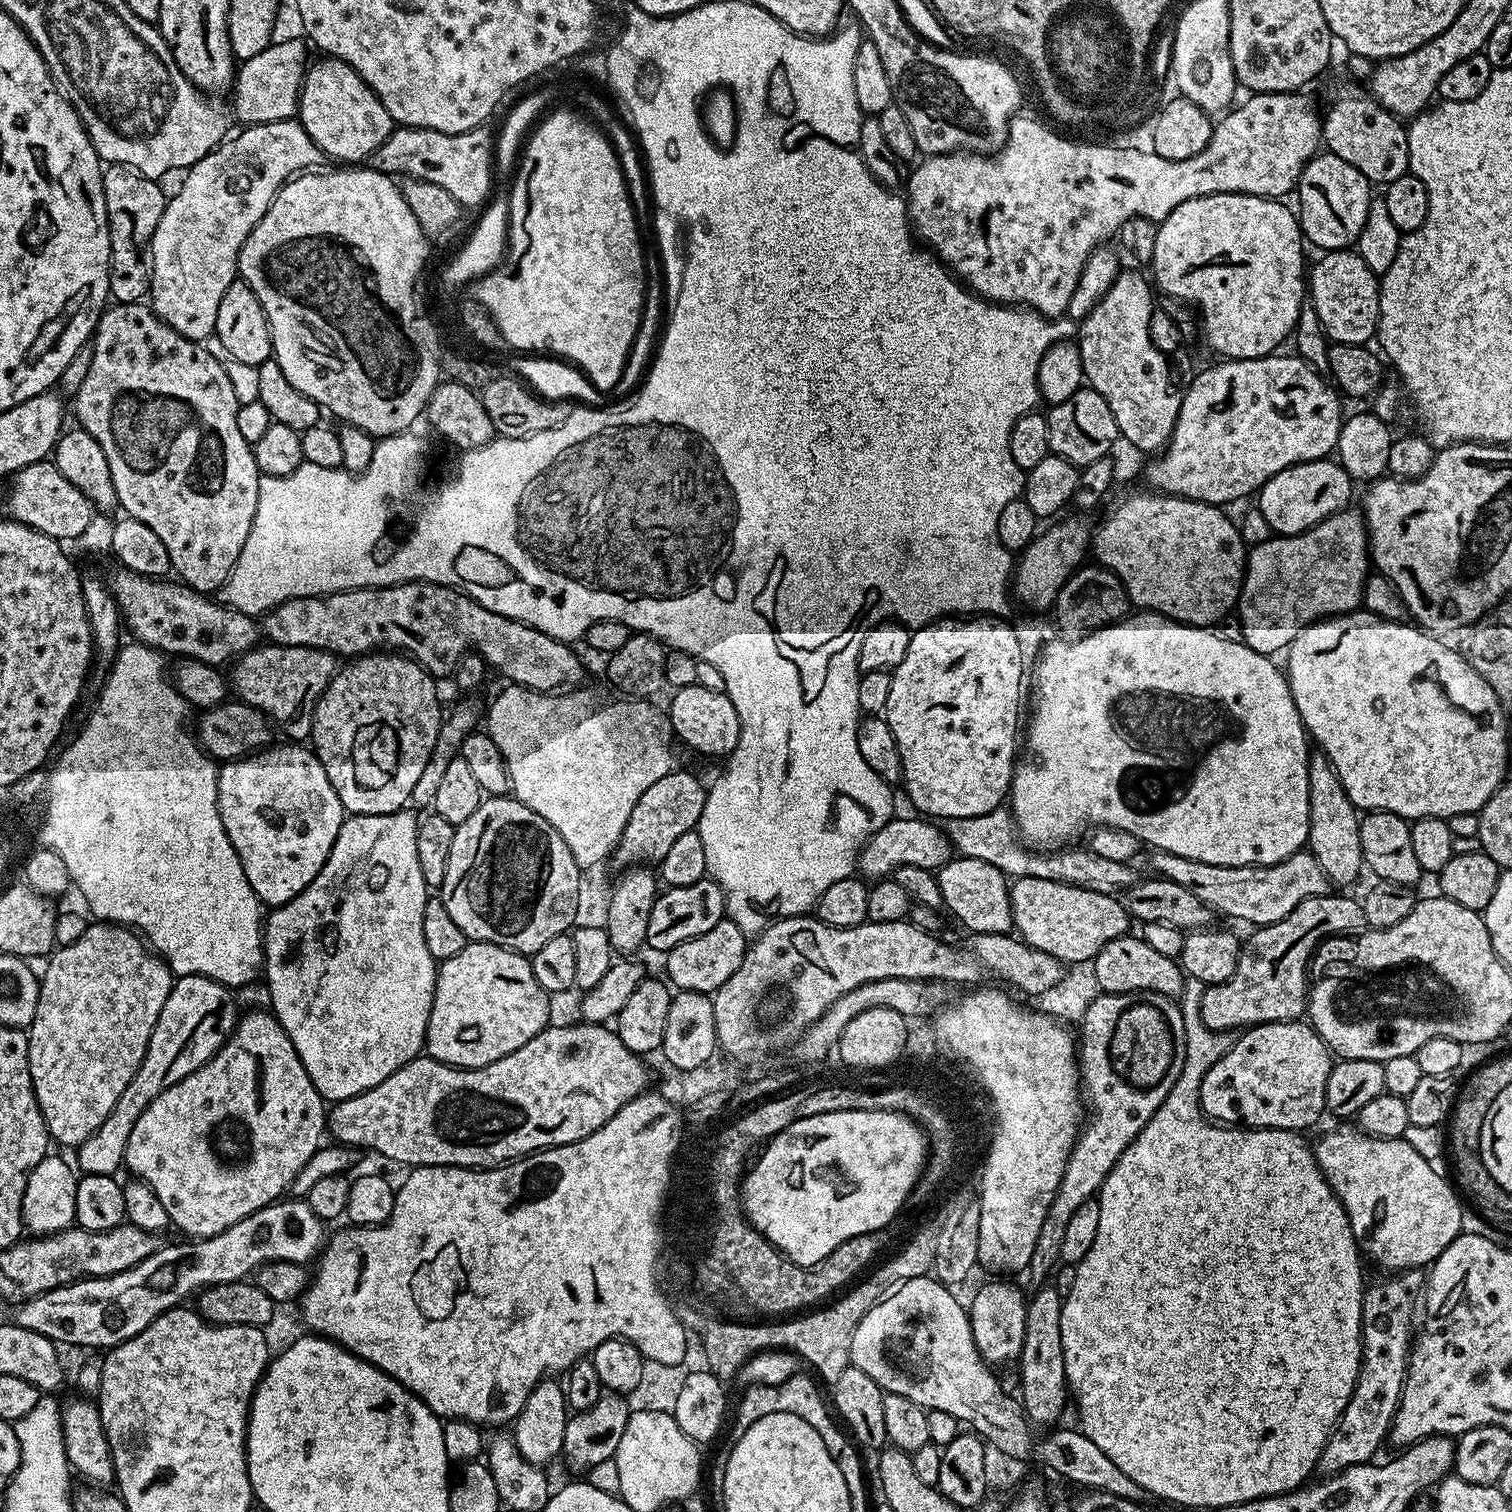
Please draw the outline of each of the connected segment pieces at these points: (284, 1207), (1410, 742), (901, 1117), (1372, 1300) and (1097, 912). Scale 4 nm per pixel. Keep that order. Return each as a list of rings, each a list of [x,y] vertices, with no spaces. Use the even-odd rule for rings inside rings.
[[[281,1198],[274,1204],[258,1209],[254,1214],[242,1218],[234,1226],[222,1230],[216,1236],[193,1239],[188,1244],[165,1243],[150,1258],[122,1270],[122,1274],[113,1276],[90,1276],[82,1280],[73,1280],[70,1284],[33,1296],[30,1300],[17,1303],[10,1316],[11,1323],[26,1330],[34,1330],[46,1338],[55,1340],[57,1345],[77,1344],[80,1348],[104,1348],[111,1350],[134,1338],[146,1326],[150,1326],[164,1312],[183,1305],[187,1296],[195,1297],[201,1290],[221,1284],[251,1277],[256,1269],[270,1260],[285,1260],[295,1264],[307,1265],[308,1259],[321,1251],[326,1240],[325,1225],[310,1210],[307,1199]]]
[[[1357,610],[1355,612],[1347,612],[1344,616],[1330,616],[1322,620],[1316,621],[1314,624],[1308,624],[1292,639],[1292,643],[1286,649],[1286,657],[1288,656],[1288,668],[1286,664],[1286,675],[1288,677],[1288,685],[1290,686],[1290,694],[1294,698],[1294,706],[1298,706],[1298,714],[1304,723],[1304,730],[1308,733],[1313,745],[1320,744],[1319,751],[1334,766],[1334,770],[1338,774],[1338,778],[1342,782],[1342,786],[1346,790],[1346,794],[1350,798],[1352,805],[1357,810],[1369,812],[1393,812],[1399,816],[1403,816],[1405,820],[1413,822],[1428,817],[1447,818],[1454,814],[1466,814],[1467,812],[1479,813],[1480,807],[1487,802],[1490,794],[1494,794],[1494,790],[1498,790],[1504,783],[1508,772],[1508,720],[1504,717],[1504,712],[1500,709],[1501,697],[1495,690],[1488,685],[1488,679],[1484,673],[1479,672],[1477,668],[1472,668],[1470,662],[1459,651],[1456,652],[1448,644],[1443,644],[1443,639],[1437,638],[1435,635],[1429,634],[1419,627],[1413,626],[1408,622],[1397,622],[1394,620],[1381,620],[1379,616],[1367,610]]]
[[[838,1110],[834,1114],[800,1116],[767,1141],[765,1148],[768,1149],[761,1154],[760,1161],[747,1169],[739,1185],[742,1212],[748,1224],[756,1228],[777,1253],[801,1268],[819,1266],[850,1238],[887,1229],[900,1207],[909,1202],[929,1155],[923,1127],[902,1112],[886,1110]]]
[[[1409,1270],[1397,1275],[1392,1280],[1380,1280],[1377,1284],[1369,1283],[1364,1290],[1362,1302],[1362,1326],[1360,1327],[1360,1373],[1356,1379],[1354,1390],[1342,1410],[1336,1427],[1333,1428],[1326,1446],[1322,1450],[1320,1459],[1316,1462],[1316,1472],[1321,1477],[1337,1476],[1342,1470],[1350,1466],[1369,1463],[1372,1456],[1384,1440],[1389,1439],[1392,1431],[1392,1419],[1400,1405],[1400,1395],[1404,1389],[1404,1376],[1408,1372],[1408,1354],[1414,1339],[1414,1324],[1412,1328],[1412,1315],[1418,1312],[1418,1301],[1422,1296],[1422,1289],[1426,1284],[1426,1276],[1423,1271]]]
[[[1021,876],[1010,884],[1012,922],[1024,943],[1063,960],[1065,965],[1084,964],[1096,959],[1098,950],[1129,931],[1130,917],[1115,895],[1082,890],[1046,878]]]

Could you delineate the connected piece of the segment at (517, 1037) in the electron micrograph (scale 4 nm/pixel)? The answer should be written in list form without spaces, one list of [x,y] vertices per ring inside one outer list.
[[[470,942],[461,952],[454,954],[454,958],[445,960],[439,965],[436,974],[434,1002],[430,1010],[430,1022],[426,1026],[426,1038],[424,1039],[427,1055],[444,1064],[451,1064],[453,1068],[484,1068],[490,1062],[498,1062],[498,1058],[506,1058],[510,1054],[514,1054],[522,1046],[526,1046],[526,1042],[530,1042],[530,1038],[537,1036],[543,1028],[549,1027],[548,1015],[551,1014],[552,1008],[548,1005],[548,1000],[550,1000],[550,993],[542,986],[538,986],[538,978],[534,978],[531,959],[525,953],[511,952],[509,948],[500,948],[497,944]]]

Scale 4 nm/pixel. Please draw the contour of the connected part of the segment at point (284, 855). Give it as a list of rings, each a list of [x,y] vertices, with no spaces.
[[[276,744],[266,749],[261,749],[259,752],[252,753],[251,756],[246,756],[240,760],[225,761],[218,770],[219,817],[222,818],[222,824],[226,829],[227,836],[230,838],[231,845],[234,846],[234,850],[239,856],[239,861],[242,862],[242,868],[246,873],[246,880],[250,882],[251,888],[258,894],[261,903],[271,907],[280,907],[281,904],[293,900],[321,872],[321,868],[325,865],[326,858],[329,857],[330,850],[337,840],[338,830],[341,829],[346,819],[341,799],[338,798],[337,791],[334,790],[330,780],[326,777],[325,767],[322,766],[321,760],[317,758],[315,751],[300,744],[285,745],[278,746]]]

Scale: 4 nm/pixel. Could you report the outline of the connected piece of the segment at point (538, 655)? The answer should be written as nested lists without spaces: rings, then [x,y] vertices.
[[[422,580],[391,584],[389,588],[351,588],[348,592],[331,592],[329,596],[296,596],[264,613],[262,632],[271,643],[326,650],[337,658],[355,658],[377,650],[395,650],[415,660],[436,678],[451,677],[456,671],[456,663],[473,652],[484,659],[489,669],[497,668],[505,676],[505,681],[521,684],[533,692],[564,690],[579,685],[584,676],[579,658],[568,649],[571,647],[565,641],[550,638],[529,624],[494,614],[494,610],[486,610],[486,606],[470,599],[465,592],[441,584],[425,584]]]

